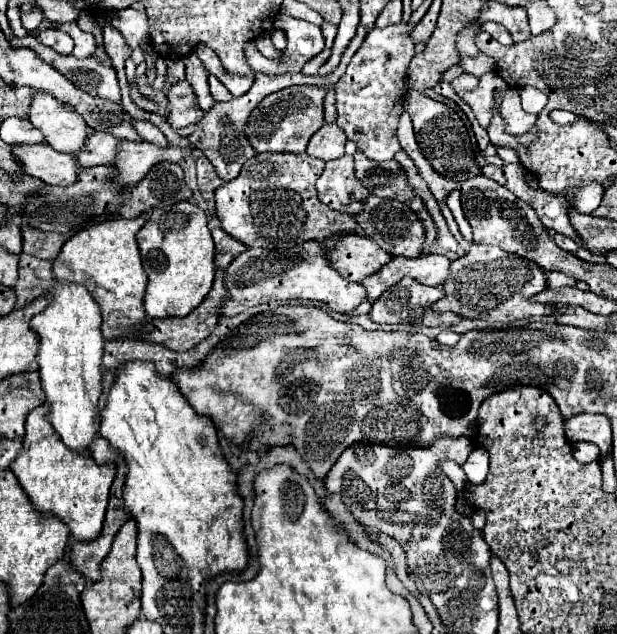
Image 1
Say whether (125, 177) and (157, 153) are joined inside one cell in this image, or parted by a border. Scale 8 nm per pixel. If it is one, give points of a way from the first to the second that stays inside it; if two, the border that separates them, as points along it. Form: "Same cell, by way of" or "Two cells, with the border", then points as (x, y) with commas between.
Same cell, by way of (141, 164)

